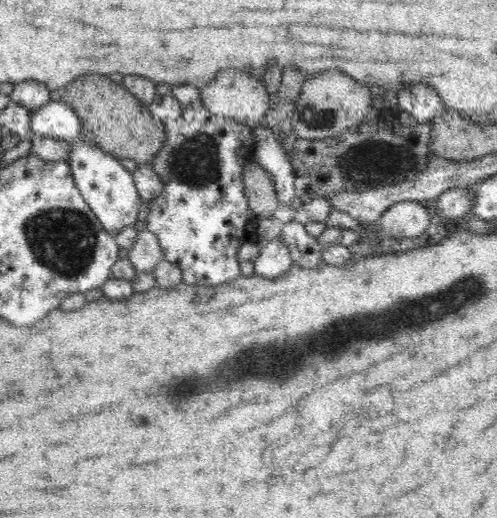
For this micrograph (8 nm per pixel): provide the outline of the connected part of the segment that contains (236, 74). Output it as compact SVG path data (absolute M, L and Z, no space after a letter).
M221 69L221 73L210 85L200 90L199 99L214 116L229 118L254 128L262 125L262 119L270 110L272 100L272 94L267 92L261 81L263 79L257 80L240 69Z

